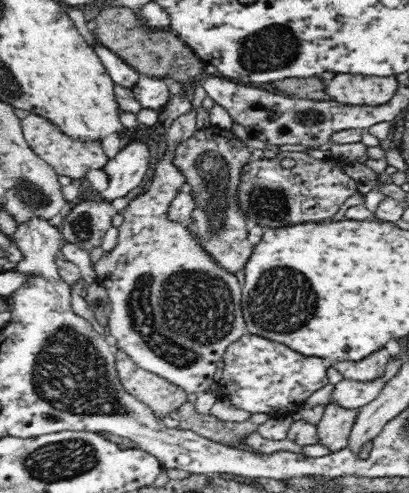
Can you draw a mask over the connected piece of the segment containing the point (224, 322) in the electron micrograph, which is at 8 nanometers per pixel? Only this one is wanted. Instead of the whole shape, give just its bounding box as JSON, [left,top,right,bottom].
[91,108,246,394]

